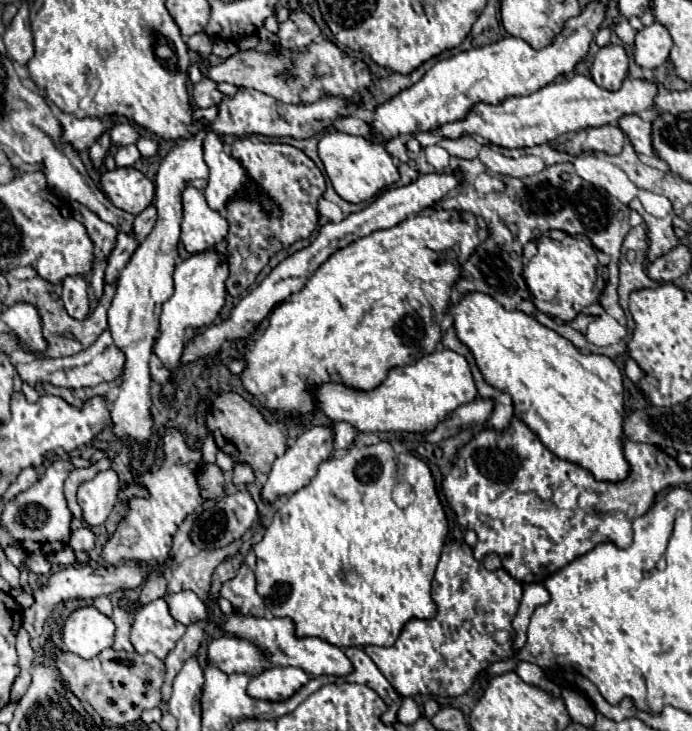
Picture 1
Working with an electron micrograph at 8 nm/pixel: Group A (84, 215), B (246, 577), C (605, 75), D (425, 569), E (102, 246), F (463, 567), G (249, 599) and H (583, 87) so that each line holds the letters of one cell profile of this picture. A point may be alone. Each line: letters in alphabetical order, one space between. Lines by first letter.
A E
B G
C
D
F
H

